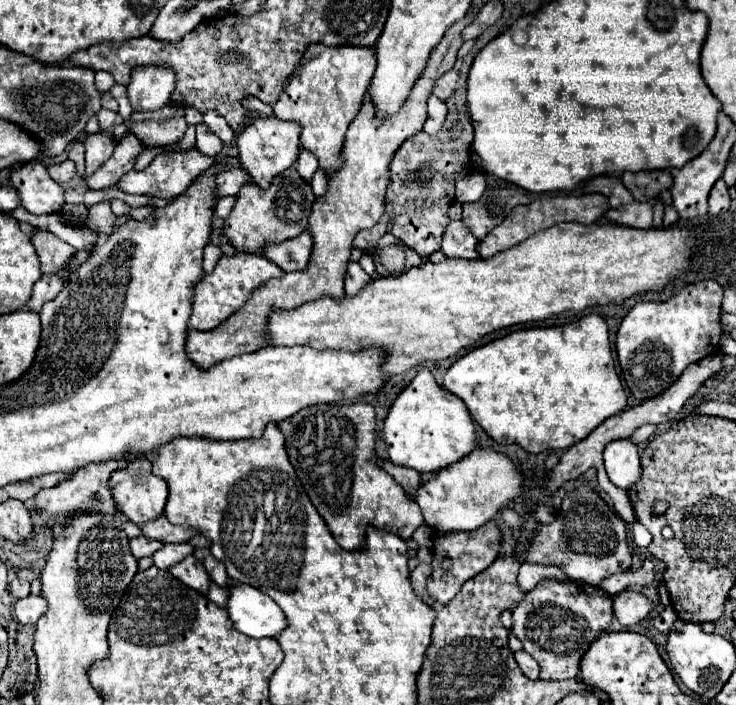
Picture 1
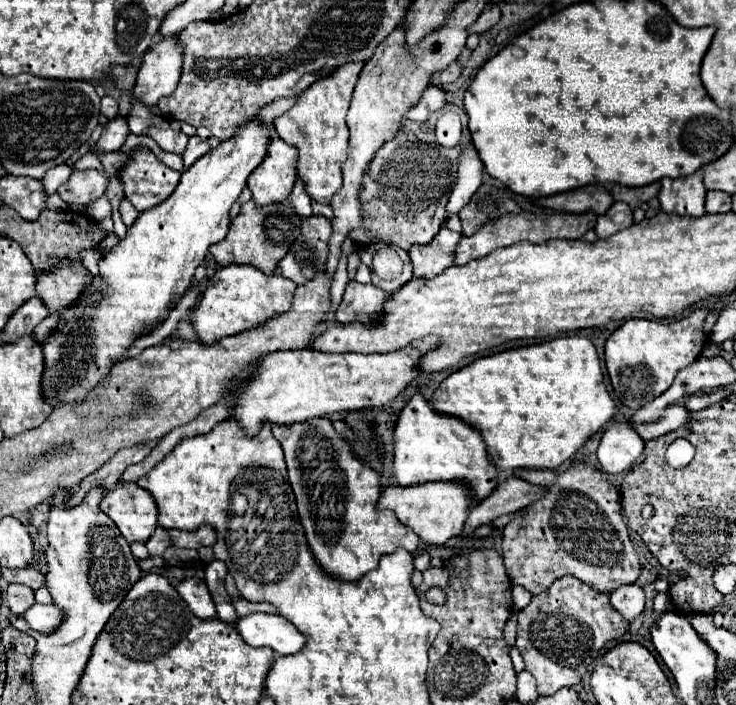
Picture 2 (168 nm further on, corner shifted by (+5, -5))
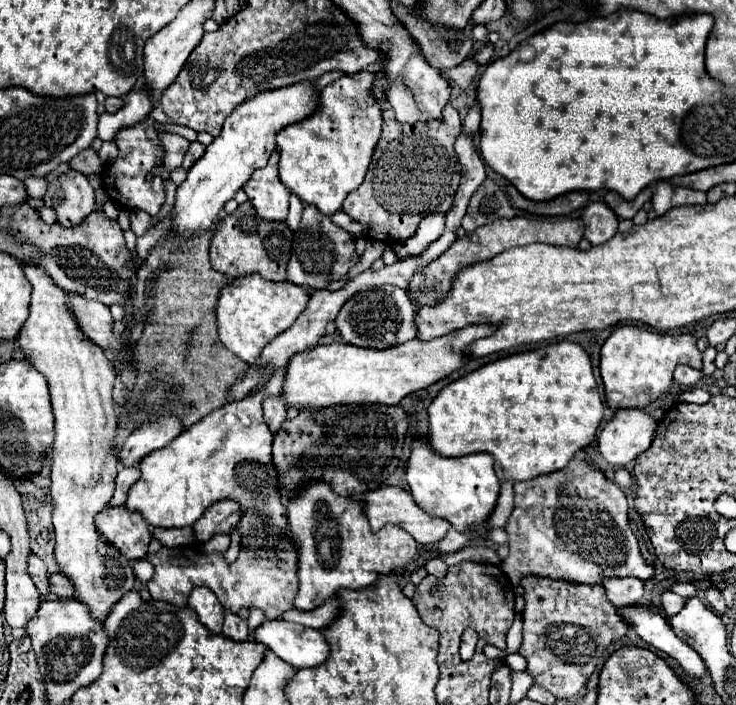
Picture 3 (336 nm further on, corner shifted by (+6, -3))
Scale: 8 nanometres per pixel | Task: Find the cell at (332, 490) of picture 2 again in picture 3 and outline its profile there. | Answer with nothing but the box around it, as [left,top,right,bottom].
[287,481,417,609]

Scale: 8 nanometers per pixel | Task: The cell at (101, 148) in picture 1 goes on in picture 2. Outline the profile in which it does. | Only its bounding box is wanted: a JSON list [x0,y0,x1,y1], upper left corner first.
[96,115,130,153]

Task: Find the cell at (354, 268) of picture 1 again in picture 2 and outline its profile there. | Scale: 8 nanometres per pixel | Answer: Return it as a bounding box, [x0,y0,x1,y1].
[336,281,390,323]

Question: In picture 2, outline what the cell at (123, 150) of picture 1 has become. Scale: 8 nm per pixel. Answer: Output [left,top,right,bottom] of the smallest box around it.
[58,169,108,207]

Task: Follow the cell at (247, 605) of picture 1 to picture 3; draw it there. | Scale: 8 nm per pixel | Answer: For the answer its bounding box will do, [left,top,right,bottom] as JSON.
[253,619,329,669]

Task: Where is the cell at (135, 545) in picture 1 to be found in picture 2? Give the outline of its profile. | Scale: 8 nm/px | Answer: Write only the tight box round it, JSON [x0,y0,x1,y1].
[146,525,170,557]

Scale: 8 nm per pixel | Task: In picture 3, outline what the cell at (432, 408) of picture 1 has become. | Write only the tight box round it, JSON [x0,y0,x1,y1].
[405,437,499,533]

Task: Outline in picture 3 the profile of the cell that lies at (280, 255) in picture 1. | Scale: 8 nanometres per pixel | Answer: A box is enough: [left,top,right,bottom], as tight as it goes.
[287,205,359,289]

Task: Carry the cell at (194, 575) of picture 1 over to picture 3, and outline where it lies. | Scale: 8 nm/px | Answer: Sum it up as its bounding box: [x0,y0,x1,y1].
[187,587,223,633]

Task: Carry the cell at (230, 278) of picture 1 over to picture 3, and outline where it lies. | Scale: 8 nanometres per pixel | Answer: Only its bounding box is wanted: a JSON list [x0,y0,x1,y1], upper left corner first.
[217,273,309,363]

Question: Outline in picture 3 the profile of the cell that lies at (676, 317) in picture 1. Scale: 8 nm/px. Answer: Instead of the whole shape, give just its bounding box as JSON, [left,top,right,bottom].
[601,325,701,409]

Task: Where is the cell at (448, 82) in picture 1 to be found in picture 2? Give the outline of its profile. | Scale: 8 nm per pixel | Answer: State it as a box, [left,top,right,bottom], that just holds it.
[430,61,462,87]

